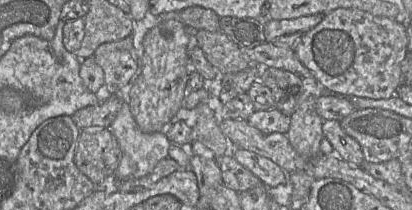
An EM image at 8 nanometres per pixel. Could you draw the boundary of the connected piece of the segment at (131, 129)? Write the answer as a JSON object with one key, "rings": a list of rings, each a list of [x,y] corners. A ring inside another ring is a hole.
{"rings":[[[126,102],[122,104],[109,129],[121,149],[120,164],[115,171],[118,180],[145,177],[159,161],[169,156],[171,141],[165,132],[143,133]]]}

